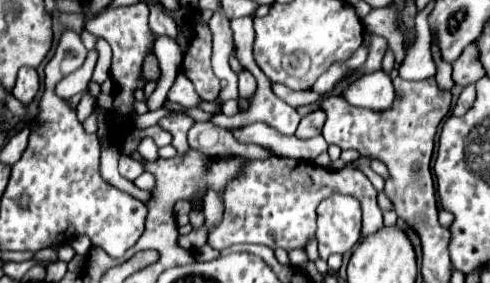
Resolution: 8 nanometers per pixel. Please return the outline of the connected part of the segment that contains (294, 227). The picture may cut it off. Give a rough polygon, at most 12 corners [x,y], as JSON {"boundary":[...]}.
{"boundary":[[247,159],[219,193],[207,245],[305,249],[317,205],[359,199],[361,235],[383,229],[359,169]]}

